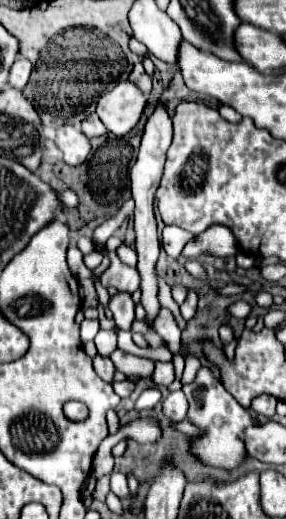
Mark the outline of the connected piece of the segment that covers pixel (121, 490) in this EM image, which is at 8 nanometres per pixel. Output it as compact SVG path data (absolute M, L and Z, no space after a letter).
M112 473L110 475L110 487L112 491L118 495L118 497L130 497L130 491L128 491L128 481L124 479L122 473Z

